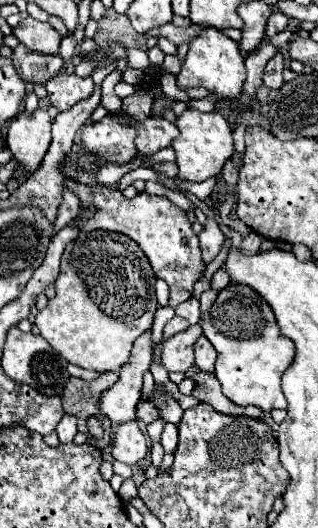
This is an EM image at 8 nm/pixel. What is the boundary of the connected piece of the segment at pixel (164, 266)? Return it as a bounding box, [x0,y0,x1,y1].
[66,180,204,308]

